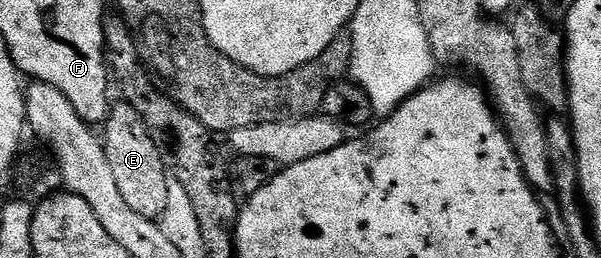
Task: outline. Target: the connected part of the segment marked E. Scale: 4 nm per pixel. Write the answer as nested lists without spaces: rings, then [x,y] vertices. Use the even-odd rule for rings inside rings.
[[[128,104],[120,105],[114,105],[109,111],[109,117],[103,122],[103,128],[105,128],[103,141],[107,152],[107,164],[111,164],[111,172],[115,176],[115,184],[119,187],[119,192],[123,195],[123,201],[132,210],[139,212],[139,216],[145,216],[154,220],[160,219],[161,213],[170,209],[171,206],[171,202],[169,202],[170,175],[167,173],[165,161],[161,158],[161,153],[155,144],[153,135],[149,133],[147,124],[143,124],[139,112],[135,112],[135,108],[131,108]]]

